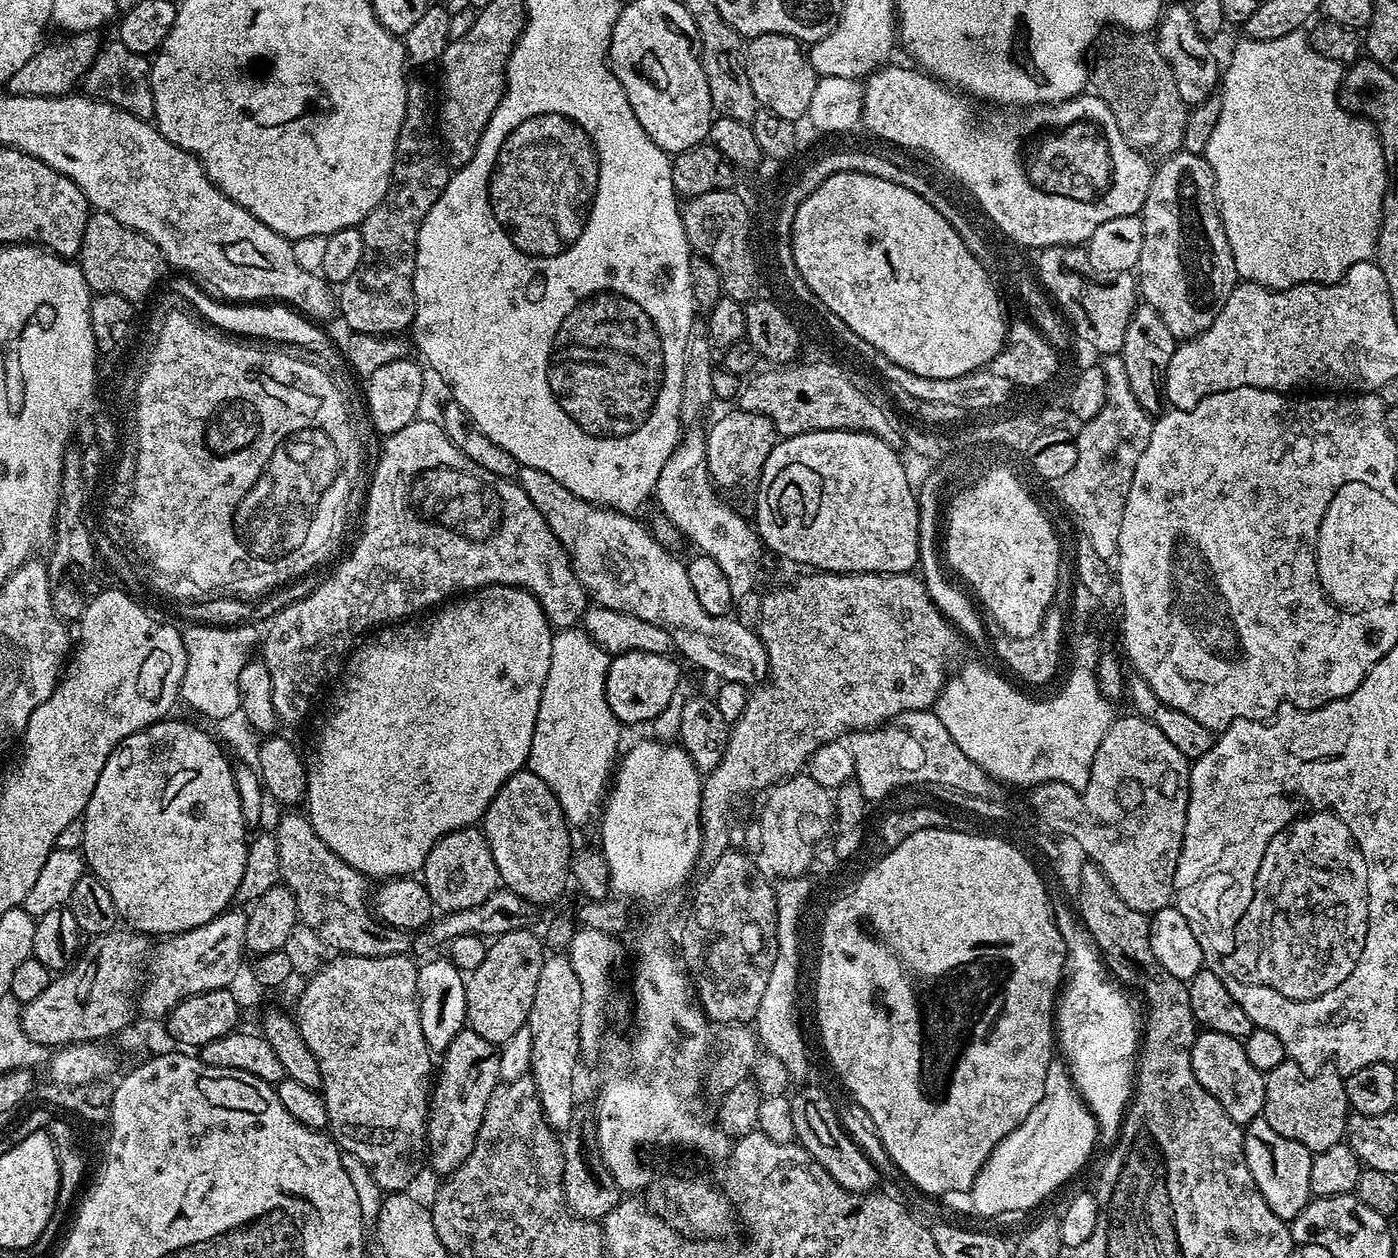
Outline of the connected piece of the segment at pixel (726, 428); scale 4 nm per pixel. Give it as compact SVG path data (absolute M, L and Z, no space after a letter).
M733 410L725 416L720 416L712 424L712 429L707 429L706 446L706 462L709 468L709 478L717 489L723 488L748 488L751 489L757 483L762 474L762 470L766 466L766 458L770 458L770 450L774 450L774 446L778 442L776 427L774 422L770 422L770 418L766 418L757 412L741 412Z

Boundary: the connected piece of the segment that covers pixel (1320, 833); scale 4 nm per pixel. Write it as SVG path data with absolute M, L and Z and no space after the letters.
M1312 810L1309 816L1304 816L1301 820L1293 819L1287 828L1283 828L1278 834L1274 834L1274 838L1266 846L1266 854L1262 858L1262 866L1258 870L1254 898L1250 902L1246 914L1242 914L1242 918L1237 922L1235 931L1236 938L1232 952L1223 957L1222 960L1222 964L1224 964L1224 968L1222 967L1223 973L1231 979L1270 986L1274 990L1278 990L1278 994L1282 994L1291 1000L1313 1000L1322 994L1326 994L1326 990L1334 990L1334 986L1346 982L1346 978L1350 978L1358 958L1362 958L1362 946L1366 946L1366 934L1368 933L1368 865L1365 864L1362 858L1362 850L1350 834L1346 822L1342 822L1342 818L1338 818L1333 812L1327 810Z

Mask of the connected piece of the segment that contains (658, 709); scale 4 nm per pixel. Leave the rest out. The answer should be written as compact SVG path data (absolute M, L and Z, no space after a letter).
M621 652L608 661L606 702L621 725L647 725L669 705L673 691L682 679L680 668L668 654Z

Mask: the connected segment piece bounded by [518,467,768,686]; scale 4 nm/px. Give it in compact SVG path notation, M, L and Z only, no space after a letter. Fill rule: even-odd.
M521 467L518 472L520 489L538 506L542 518L554 530L554 538L566 550L568 561L572 563L578 582L589 597L599 607L609 608L615 612L625 612L627 616L642 618L642 622L650 622L662 630L672 640L672 648L680 651L692 664L705 668L708 672L720 676L721 681L739 682L749 686L759 686L768 678L768 655L766 646L760 641L759 631L742 626L735 615L715 616L702 610L694 589L690 587L688 565L682 559L671 556L642 525L636 521L635 515L627 512L616 512L612 508L604 508L600 504L592 504L588 500L578 498L558 478L550 478L546 470L534 470Z

